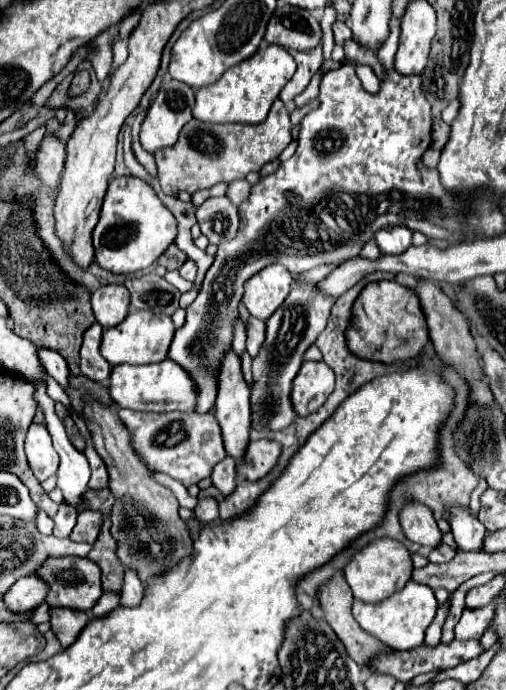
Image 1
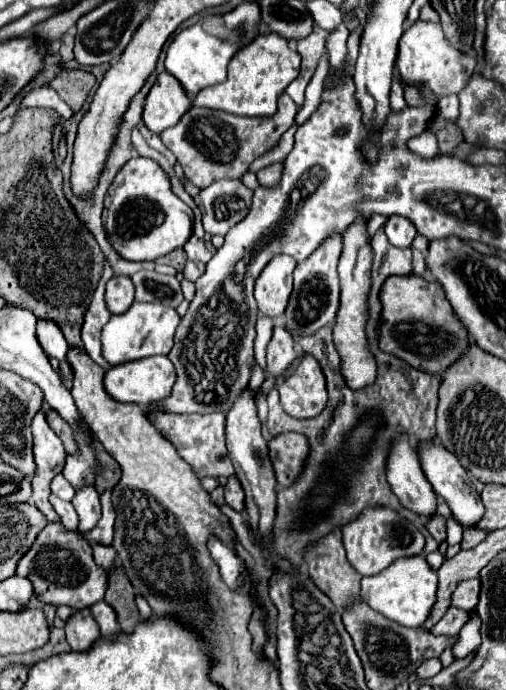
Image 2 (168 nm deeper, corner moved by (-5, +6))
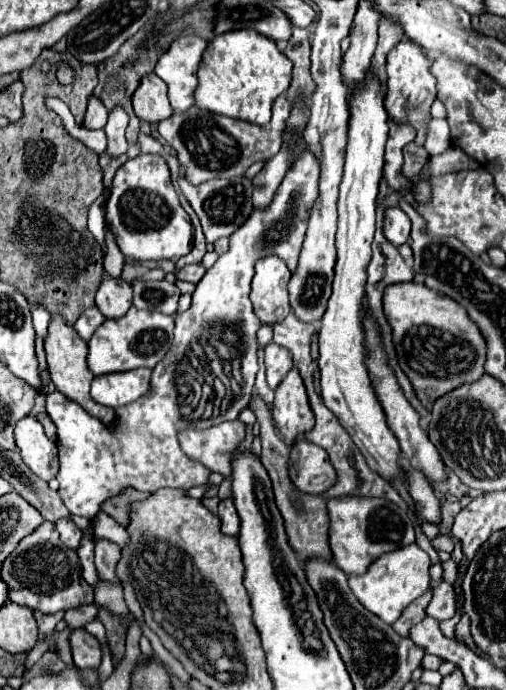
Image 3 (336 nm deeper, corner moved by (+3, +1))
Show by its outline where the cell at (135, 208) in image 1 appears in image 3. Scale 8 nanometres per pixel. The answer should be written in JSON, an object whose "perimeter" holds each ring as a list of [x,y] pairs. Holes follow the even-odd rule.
{"perimeter":[[[137,155],[117,169],[105,205],[105,219],[121,253],[133,261],[177,261],[189,253],[193,243],[191,219],[181,207],[169,179],[167,163],[159,155]]]}

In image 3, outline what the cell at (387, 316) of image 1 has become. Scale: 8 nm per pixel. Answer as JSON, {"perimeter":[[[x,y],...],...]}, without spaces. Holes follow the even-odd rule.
{"perimeter":[[[413,281],[395,283],[383,293],[383,311],[393,329],[399,367],[409,377],[423,405],[429,405],[465,381],[477,381],[485,373],[485,341],[481,341],[481,333],[469,321],[465,309],[451,297]]]}

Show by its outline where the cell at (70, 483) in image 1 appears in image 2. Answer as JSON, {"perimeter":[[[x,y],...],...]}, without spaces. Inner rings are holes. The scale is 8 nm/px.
{"perimeter":[[[85,486],[85,488],[77,490],[75,498],[73,498],[73,506],[79,514],[79,534],[83,536],[101,518],[101,502],[99,502],[97,490],[93,486]]]}

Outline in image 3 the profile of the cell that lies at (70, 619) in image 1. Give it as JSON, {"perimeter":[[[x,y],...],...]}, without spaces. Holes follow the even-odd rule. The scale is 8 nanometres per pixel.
{"perimeter":[[[73,629],[69,635],[69,645],[71,645],[71,655],[73,663],[79,669],[93,667],[97,669],[101,663],[101,647],[97,645],[97,639],[89,635],[85,629]]]}

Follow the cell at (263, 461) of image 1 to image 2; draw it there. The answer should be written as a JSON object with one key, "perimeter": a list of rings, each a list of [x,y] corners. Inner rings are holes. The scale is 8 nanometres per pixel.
{"perimeter":[[[285,432],[269,442],[269,454],[275,466],[277,482],[281,486],[291,486],[305,466],[309,456],[309,442],[303,434]]]}

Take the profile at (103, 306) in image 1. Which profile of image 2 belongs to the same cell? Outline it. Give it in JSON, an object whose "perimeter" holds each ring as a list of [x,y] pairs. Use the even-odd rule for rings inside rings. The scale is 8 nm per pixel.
{"perimeter":[[[113,276],[107,282],[107,292],[105,292],[107,308],[111,314],[123,314],[135,300],[135,288],[129,276]]]}

